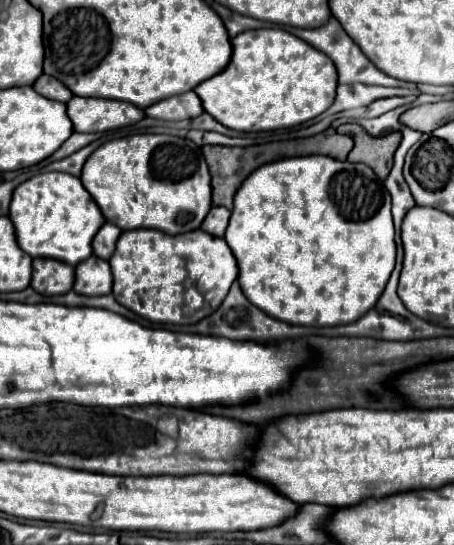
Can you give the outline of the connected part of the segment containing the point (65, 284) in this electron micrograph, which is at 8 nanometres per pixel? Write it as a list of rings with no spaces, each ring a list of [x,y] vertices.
[[[33,259],[31,287],[41,295],[61,295],[73,287],[73,267],[57,259]]]

